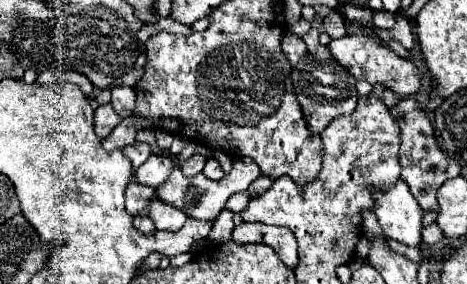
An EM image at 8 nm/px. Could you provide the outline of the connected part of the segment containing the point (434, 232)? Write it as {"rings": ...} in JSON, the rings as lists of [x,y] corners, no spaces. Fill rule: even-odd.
{"rings":[[[433,223],[433,225],[429,225],[427,229],[423,229],[423,239],[425,239],[429,245],[433,245],[433,243],[441,241],[441,239],[443,239],[443,233],[441,233],[439,225],[437,225],[437,223]]]}

